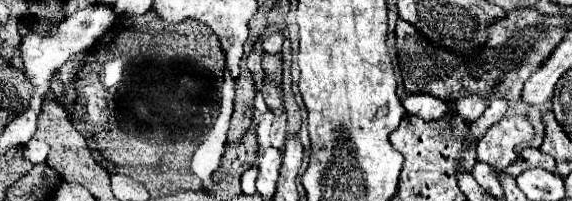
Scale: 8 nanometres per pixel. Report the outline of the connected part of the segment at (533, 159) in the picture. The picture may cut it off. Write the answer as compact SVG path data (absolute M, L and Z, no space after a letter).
M527 147L527 149L521 151L519 159L517 159L513 165L509 165L509 167L505 169L505 173L517 177L517 175L523 173L525 169L533 169L533 167L541 167L541 169L547 169L547 171L555 173L555 159L553 159L551 155L541 153L539 149Z

